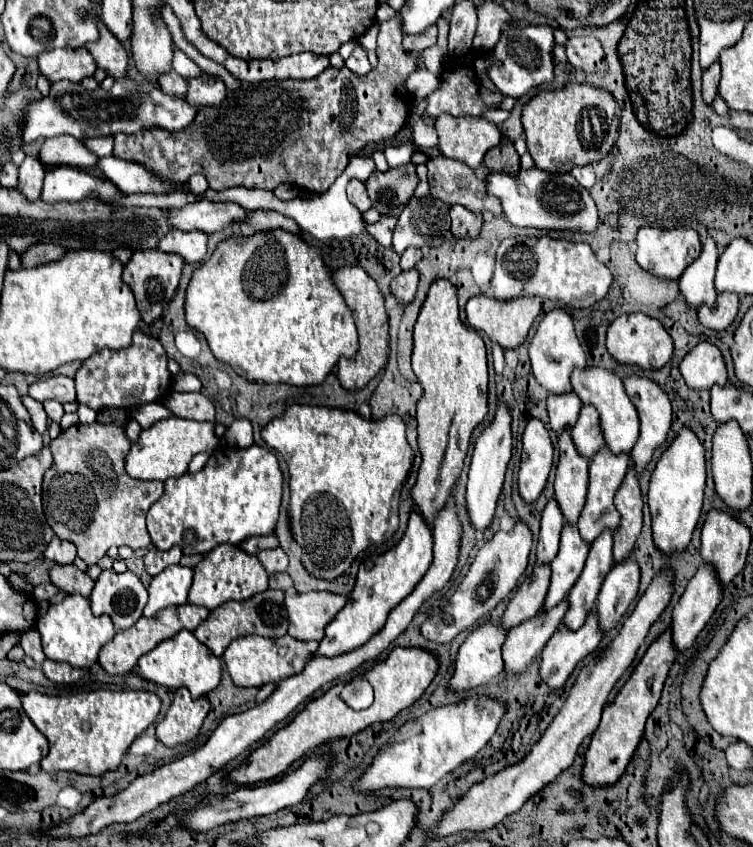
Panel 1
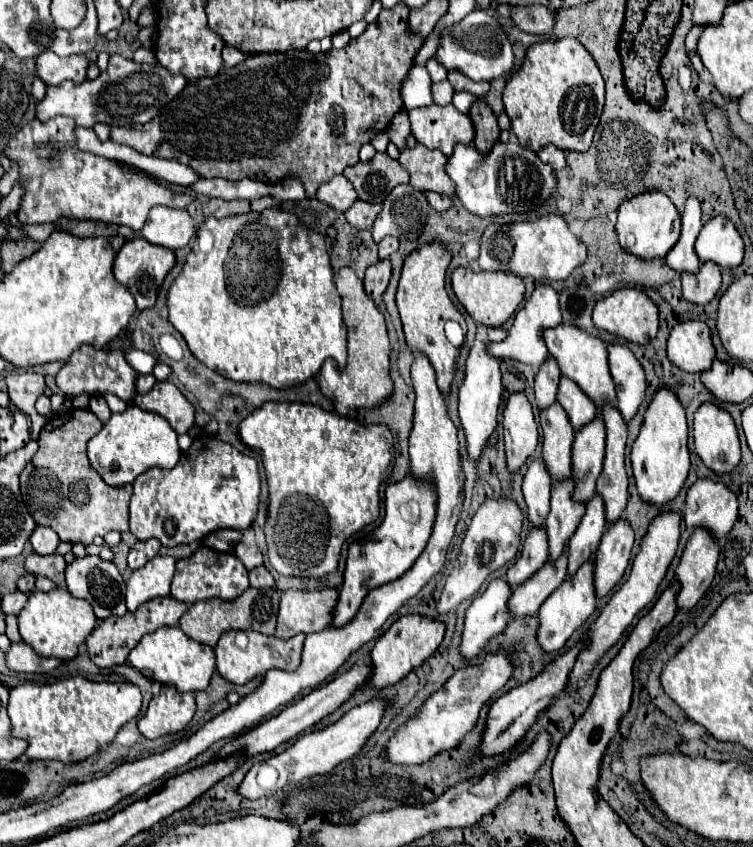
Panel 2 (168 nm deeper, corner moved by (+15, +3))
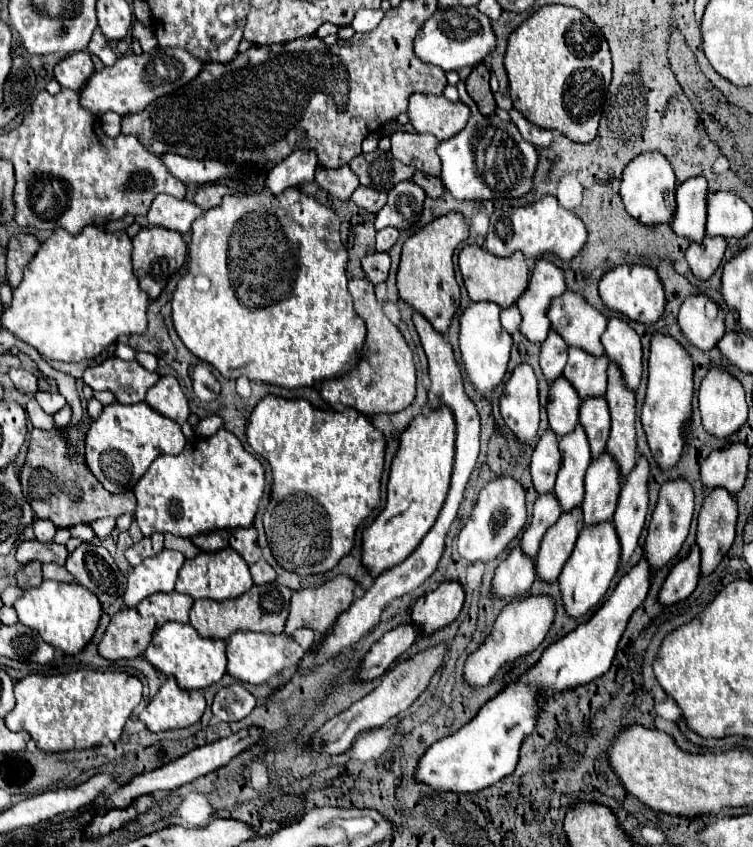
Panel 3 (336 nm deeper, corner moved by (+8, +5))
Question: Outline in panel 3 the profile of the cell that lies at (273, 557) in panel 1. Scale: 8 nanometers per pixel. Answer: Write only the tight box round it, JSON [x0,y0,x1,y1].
[229,526,261,564]

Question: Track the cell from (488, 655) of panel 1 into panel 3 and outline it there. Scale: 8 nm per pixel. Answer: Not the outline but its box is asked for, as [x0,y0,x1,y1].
[493,546,535,600]

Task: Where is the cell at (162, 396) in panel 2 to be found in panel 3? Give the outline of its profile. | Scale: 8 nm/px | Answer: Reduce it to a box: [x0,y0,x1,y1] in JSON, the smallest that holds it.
[145,376,189,424]

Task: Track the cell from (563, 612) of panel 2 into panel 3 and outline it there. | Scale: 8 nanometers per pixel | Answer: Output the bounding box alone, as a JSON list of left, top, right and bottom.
[559,522,619,618]

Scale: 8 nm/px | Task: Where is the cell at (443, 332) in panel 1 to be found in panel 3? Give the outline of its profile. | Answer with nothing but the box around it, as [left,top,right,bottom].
[397,212,469,334]

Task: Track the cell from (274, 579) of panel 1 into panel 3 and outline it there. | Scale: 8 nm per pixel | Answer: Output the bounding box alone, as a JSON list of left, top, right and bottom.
[249,558,275,584]

